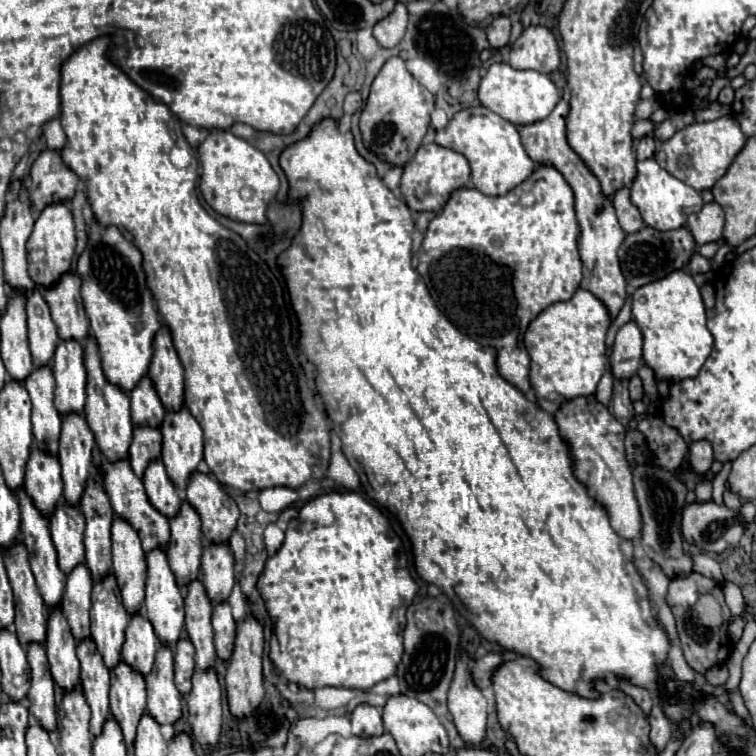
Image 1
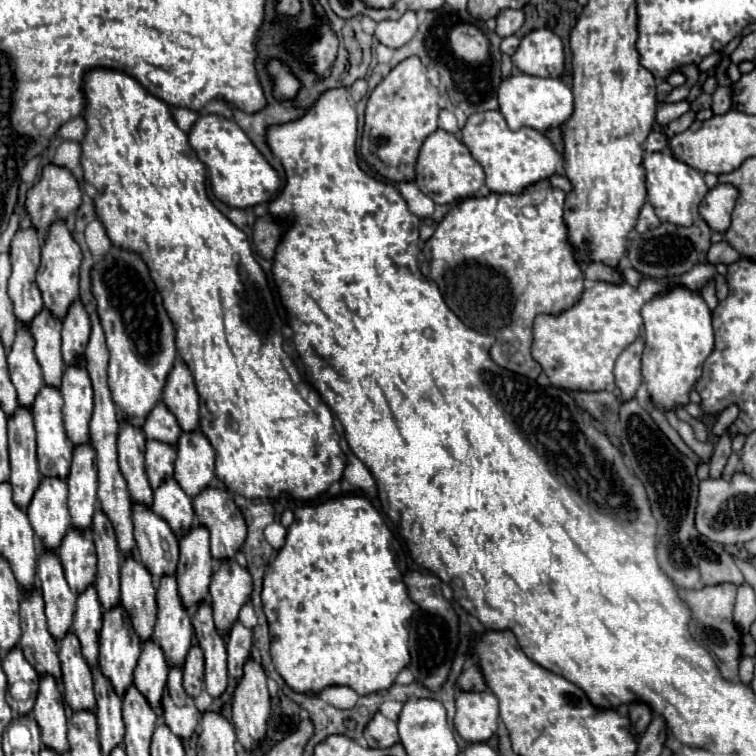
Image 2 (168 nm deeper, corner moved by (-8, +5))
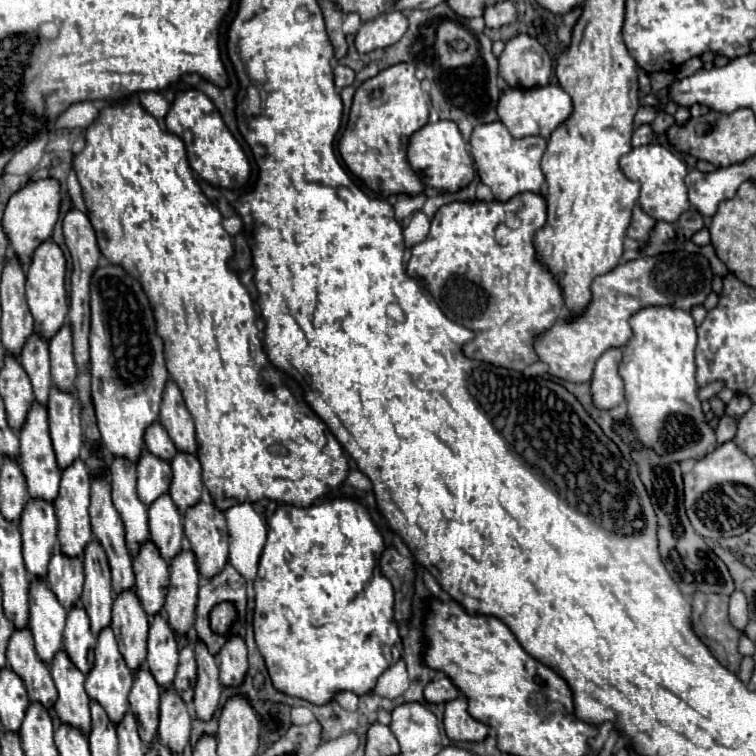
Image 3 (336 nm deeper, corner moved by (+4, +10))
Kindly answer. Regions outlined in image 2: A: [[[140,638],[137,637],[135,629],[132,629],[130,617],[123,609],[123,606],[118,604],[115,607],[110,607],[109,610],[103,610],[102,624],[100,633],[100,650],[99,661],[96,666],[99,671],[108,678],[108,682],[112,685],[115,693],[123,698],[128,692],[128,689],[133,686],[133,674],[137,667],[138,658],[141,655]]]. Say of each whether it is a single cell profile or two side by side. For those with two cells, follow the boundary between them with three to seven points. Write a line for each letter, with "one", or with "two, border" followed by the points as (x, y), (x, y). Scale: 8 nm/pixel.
A: one

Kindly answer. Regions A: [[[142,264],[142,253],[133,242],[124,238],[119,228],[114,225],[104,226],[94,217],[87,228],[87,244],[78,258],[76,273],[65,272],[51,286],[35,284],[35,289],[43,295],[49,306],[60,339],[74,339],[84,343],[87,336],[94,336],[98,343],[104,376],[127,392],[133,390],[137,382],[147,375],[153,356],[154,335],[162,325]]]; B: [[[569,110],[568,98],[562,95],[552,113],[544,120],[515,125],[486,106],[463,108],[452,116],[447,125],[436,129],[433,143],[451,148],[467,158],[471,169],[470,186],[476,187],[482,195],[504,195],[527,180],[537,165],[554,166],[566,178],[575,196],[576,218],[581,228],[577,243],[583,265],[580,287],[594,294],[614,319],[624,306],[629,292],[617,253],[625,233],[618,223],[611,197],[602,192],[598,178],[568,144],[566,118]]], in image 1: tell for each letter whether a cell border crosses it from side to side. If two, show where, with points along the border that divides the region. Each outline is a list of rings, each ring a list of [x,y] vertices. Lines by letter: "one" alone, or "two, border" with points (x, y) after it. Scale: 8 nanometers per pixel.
A: two, border (77, 272), (81, 282), (80, 294), (88, 319), (89, 334)
B: two, border (517, 125), (516, 128), (521, 146), (525, 153), (537, 164)

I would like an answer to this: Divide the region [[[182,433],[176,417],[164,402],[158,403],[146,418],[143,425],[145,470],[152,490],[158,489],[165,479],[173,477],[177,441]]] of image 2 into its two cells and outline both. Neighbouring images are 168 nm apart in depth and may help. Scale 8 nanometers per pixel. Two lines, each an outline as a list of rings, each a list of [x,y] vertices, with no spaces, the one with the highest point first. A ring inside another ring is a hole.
[[[164,402],[158,403],[146,418],[143,425],[143,434],[146,440],[167,442],[167,445],[177,448],[177,441],[182,430],[176,417],[168,411]]]
[[[146,440],[145,470],[152,490],[158,489],[165,479],[173,477],[177,448],[167,442]]]

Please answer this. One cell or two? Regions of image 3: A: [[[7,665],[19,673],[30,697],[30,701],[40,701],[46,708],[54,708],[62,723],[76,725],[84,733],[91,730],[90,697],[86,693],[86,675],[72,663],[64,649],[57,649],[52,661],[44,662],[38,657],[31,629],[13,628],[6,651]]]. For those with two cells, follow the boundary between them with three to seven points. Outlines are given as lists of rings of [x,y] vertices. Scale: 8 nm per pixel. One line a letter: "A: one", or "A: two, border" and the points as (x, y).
A: two, border (49, 663), (48, 671), (53, 679), (56, 691), (56, 699), (52, 704), (53, 706)

